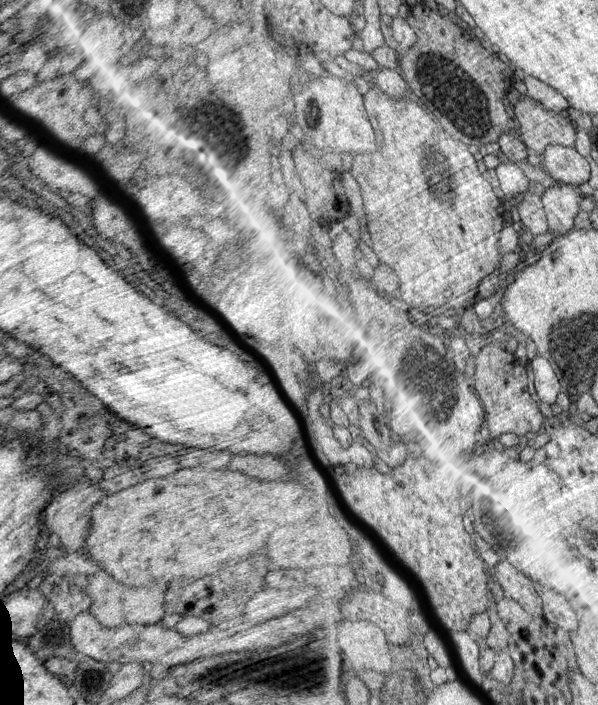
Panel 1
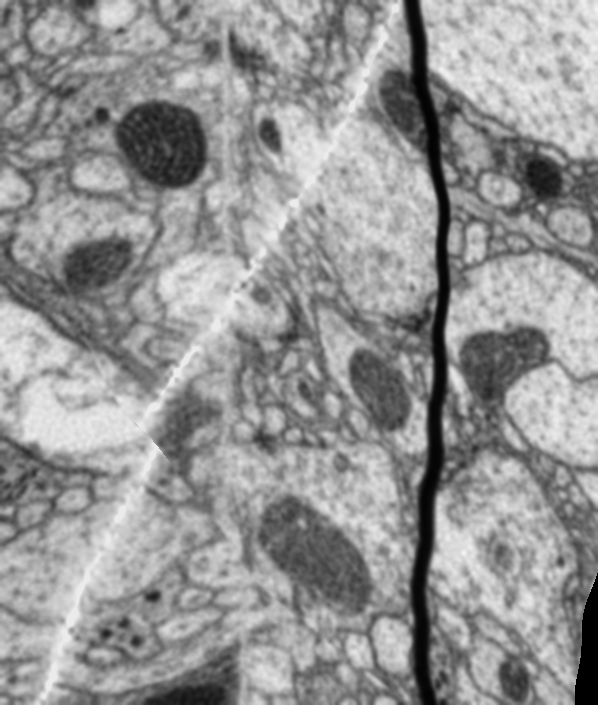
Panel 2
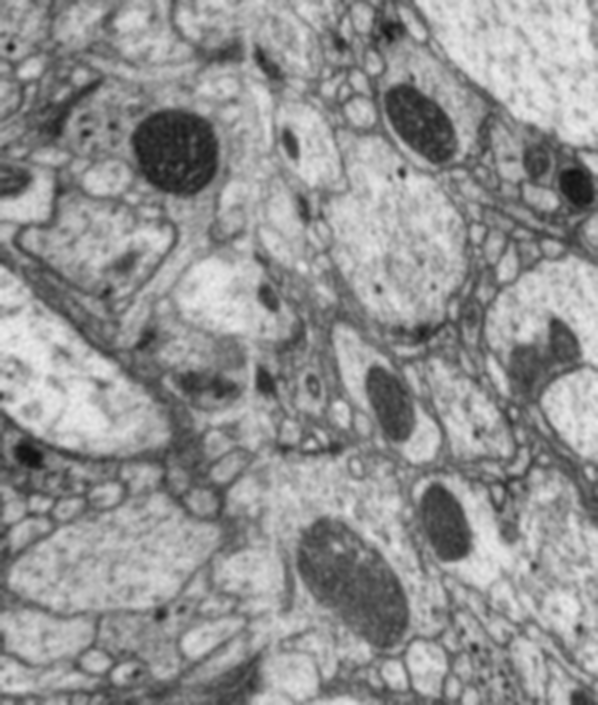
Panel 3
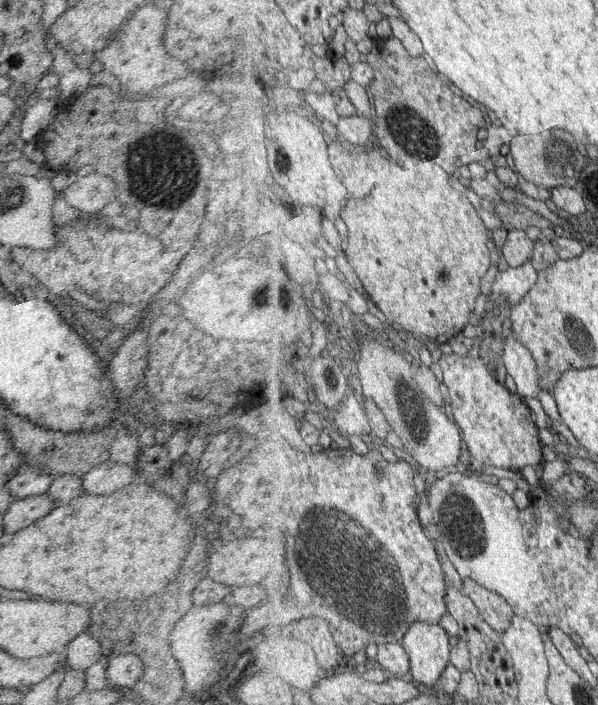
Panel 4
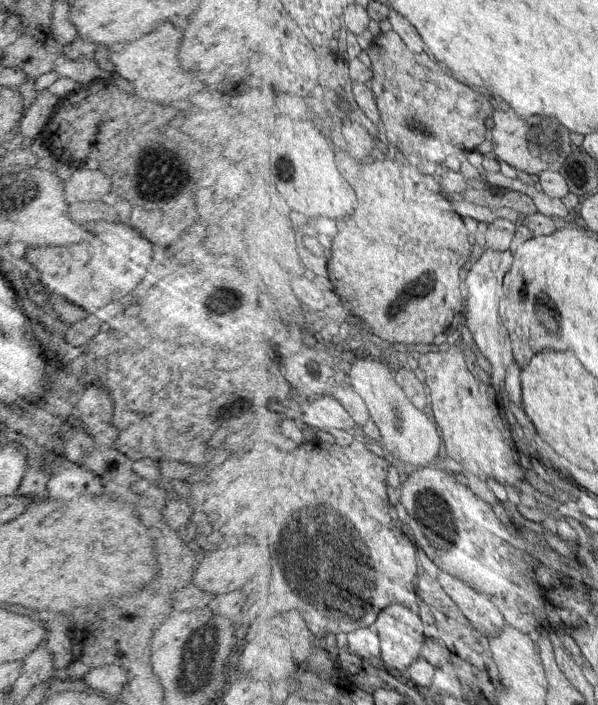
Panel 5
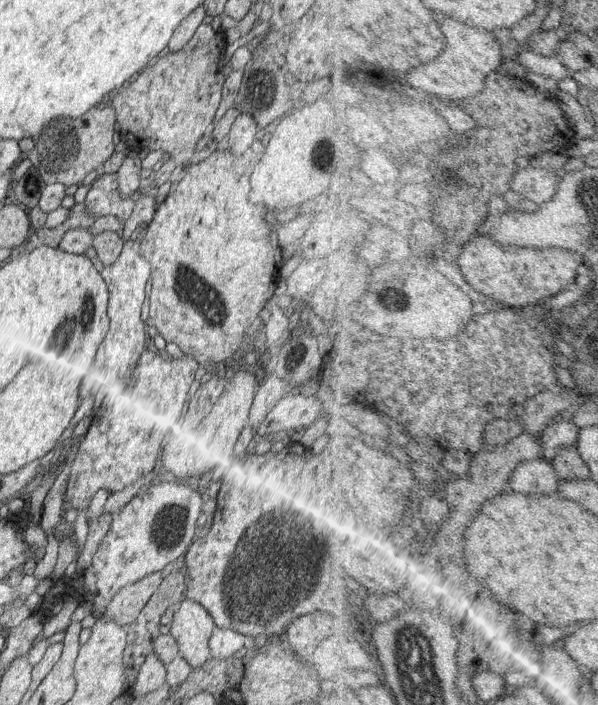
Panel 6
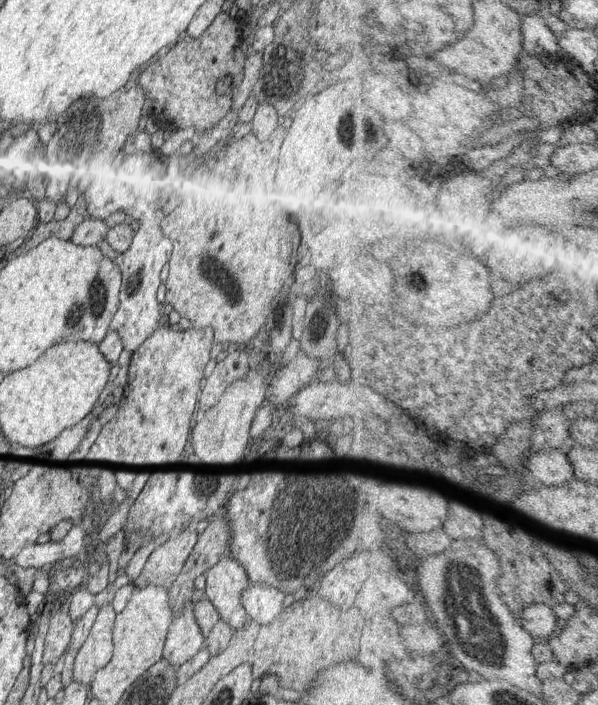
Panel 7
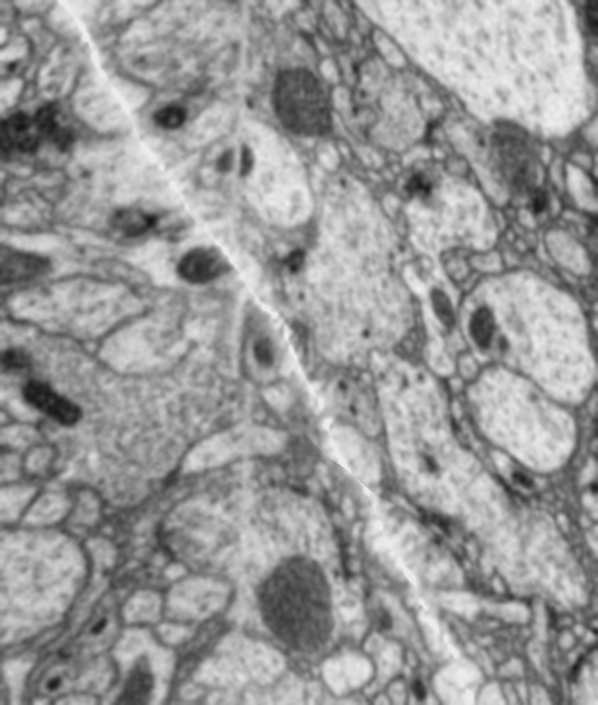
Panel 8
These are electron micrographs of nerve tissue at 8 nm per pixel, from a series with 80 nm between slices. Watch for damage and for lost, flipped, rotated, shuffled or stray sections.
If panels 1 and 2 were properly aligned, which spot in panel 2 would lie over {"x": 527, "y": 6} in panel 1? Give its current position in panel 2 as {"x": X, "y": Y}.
{"x": 475, "y": 37}

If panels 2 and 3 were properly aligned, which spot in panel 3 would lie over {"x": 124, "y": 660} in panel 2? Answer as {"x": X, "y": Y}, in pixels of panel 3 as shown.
{"x": 158, "y": 669}

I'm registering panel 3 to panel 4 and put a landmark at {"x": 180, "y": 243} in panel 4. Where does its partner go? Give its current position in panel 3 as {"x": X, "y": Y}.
{"x": 181, "y": 231}

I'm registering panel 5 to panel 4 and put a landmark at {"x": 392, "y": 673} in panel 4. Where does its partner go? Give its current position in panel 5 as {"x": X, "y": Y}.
{"x": 363, "y": 660}

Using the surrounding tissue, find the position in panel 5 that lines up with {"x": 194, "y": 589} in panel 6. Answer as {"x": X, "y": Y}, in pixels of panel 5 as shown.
{"x": 396, "y": 583}

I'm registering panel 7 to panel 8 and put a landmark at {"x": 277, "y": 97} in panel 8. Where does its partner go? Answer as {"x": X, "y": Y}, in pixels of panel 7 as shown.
{"x": 318, "y": 64}

